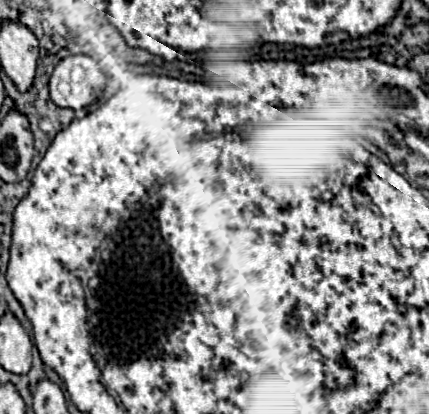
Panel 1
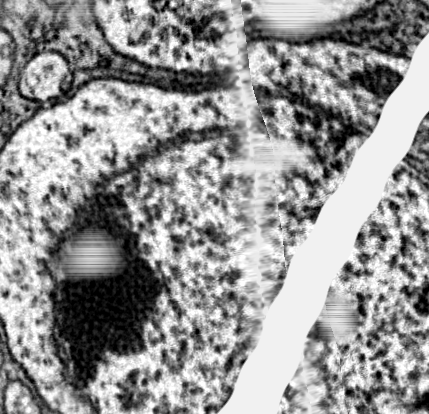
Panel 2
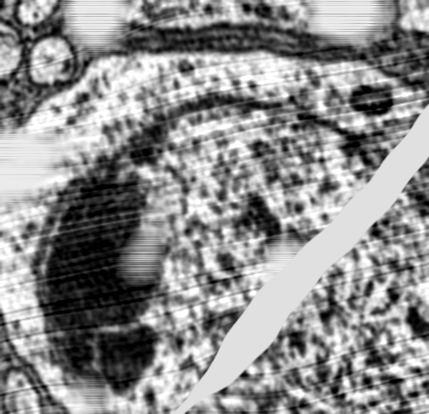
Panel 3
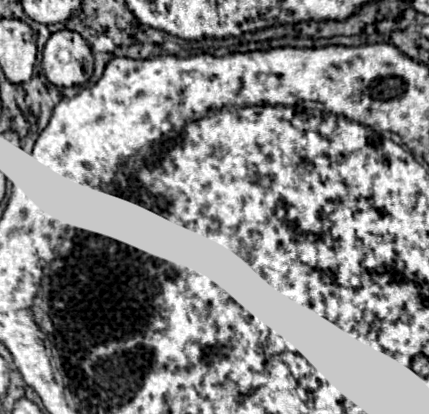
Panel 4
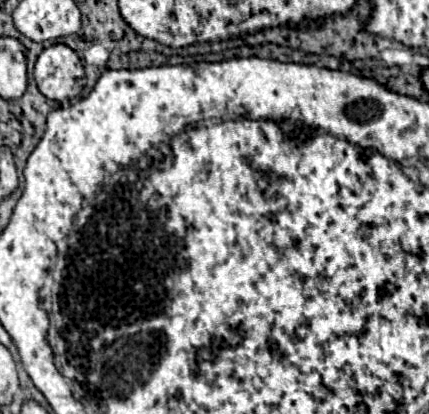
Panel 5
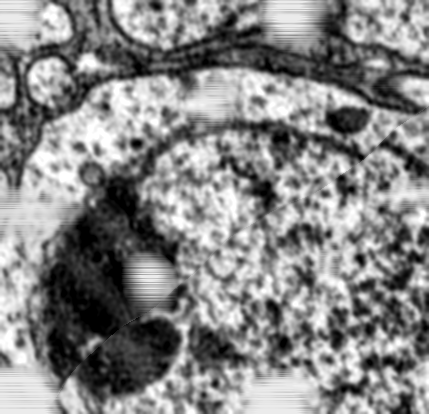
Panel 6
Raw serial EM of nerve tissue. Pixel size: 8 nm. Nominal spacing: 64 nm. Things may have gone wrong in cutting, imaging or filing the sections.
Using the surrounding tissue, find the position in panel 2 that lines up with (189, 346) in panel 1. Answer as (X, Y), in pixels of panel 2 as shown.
(155, 336)

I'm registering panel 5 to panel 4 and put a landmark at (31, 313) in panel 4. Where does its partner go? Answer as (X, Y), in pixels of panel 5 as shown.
(43, 295)

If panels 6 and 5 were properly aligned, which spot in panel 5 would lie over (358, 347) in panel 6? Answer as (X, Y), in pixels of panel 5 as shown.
(349, 355)

